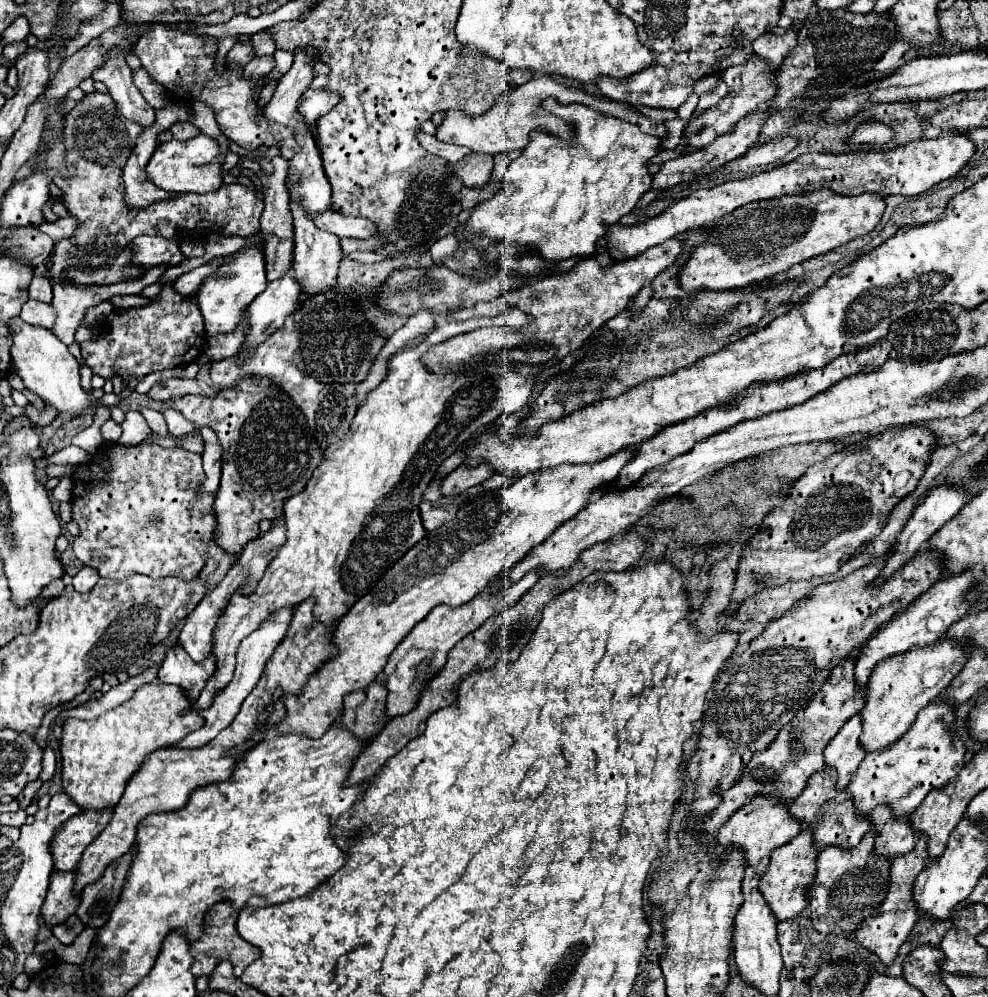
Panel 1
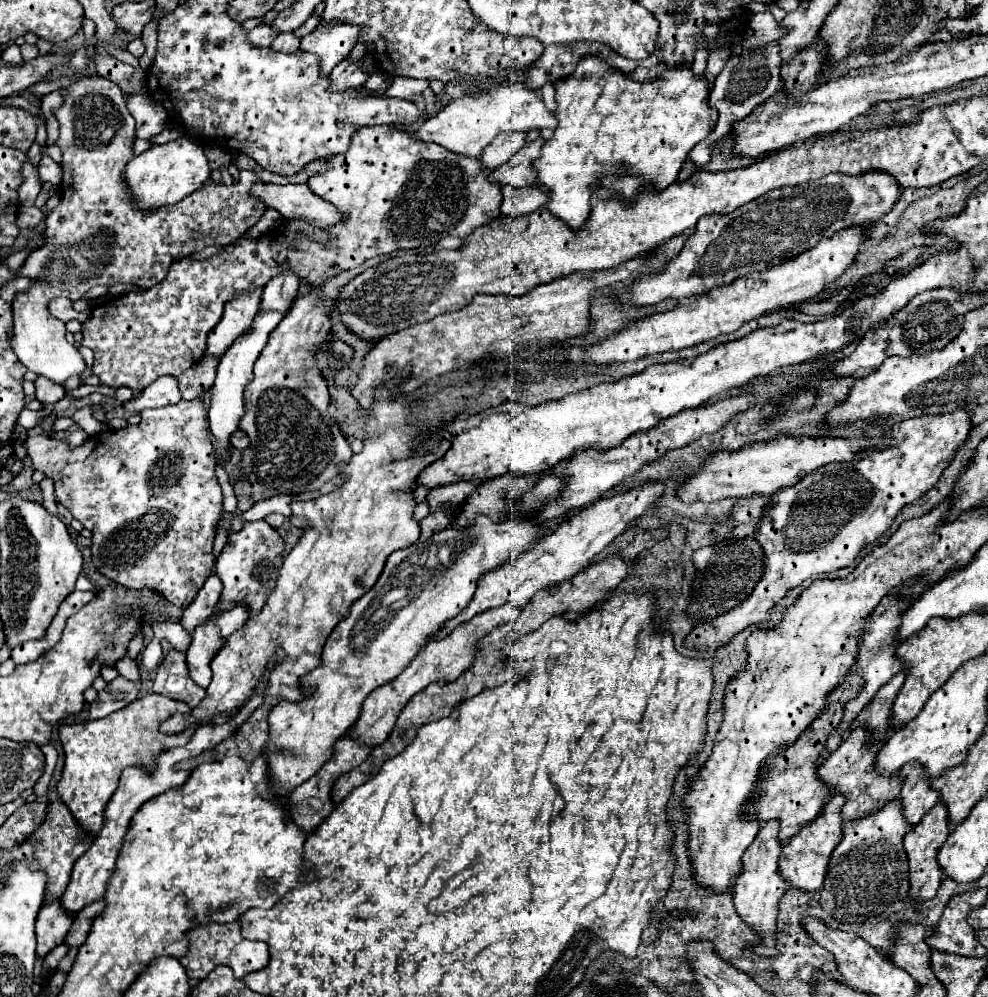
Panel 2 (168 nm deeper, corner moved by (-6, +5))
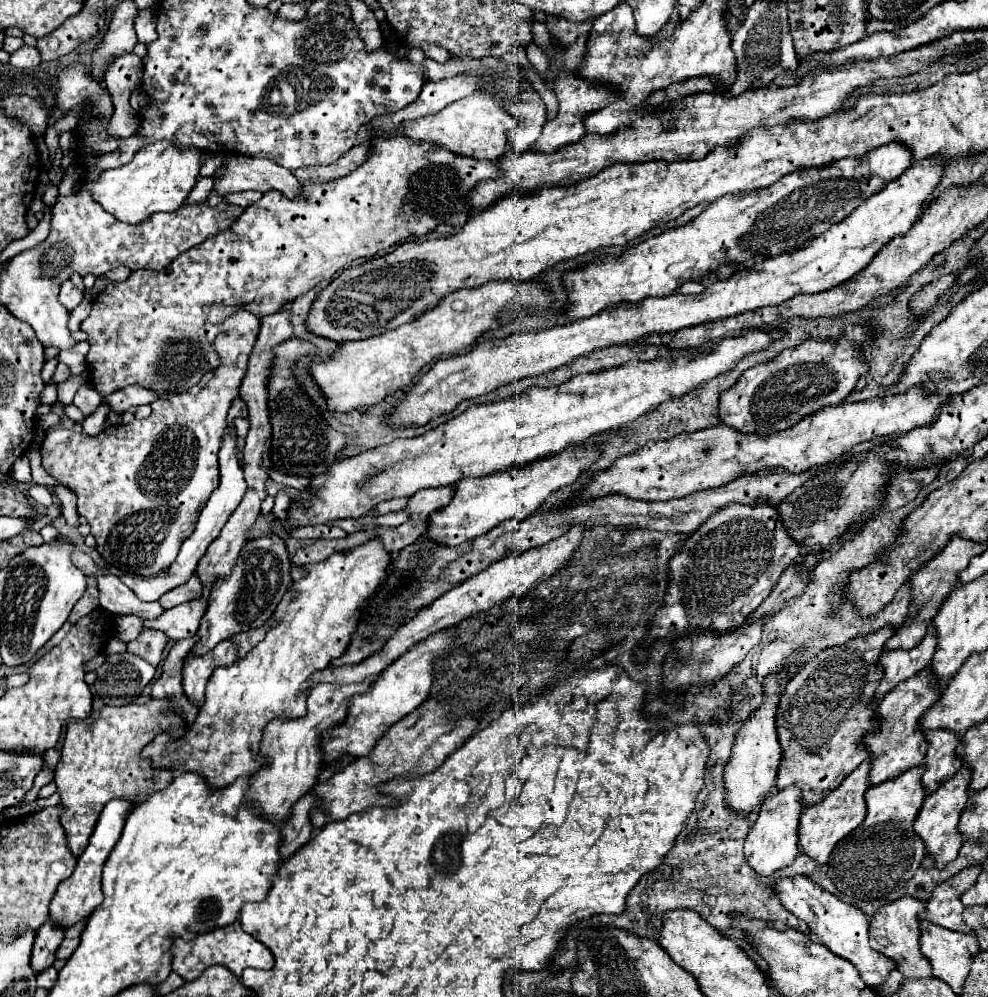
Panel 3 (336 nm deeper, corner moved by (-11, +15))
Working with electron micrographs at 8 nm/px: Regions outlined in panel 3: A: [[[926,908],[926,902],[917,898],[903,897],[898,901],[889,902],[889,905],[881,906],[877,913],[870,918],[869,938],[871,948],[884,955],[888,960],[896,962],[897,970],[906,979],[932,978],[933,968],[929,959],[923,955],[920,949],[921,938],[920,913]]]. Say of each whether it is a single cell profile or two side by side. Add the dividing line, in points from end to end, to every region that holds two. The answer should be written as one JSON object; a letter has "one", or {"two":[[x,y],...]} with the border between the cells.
{"A":"one"}

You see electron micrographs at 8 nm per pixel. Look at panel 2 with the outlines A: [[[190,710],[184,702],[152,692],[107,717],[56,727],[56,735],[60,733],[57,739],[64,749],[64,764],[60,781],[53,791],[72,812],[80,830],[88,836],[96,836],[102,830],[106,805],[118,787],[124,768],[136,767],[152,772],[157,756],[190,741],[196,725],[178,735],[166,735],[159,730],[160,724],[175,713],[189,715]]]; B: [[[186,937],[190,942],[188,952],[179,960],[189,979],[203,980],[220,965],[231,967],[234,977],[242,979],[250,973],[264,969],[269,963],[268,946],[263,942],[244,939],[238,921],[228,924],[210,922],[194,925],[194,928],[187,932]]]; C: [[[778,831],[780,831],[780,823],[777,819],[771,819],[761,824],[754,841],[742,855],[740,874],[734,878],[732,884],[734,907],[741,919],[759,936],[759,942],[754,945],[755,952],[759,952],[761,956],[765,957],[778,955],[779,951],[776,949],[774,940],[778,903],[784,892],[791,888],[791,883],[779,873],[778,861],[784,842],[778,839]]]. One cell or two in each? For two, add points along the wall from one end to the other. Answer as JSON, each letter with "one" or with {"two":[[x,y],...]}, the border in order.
{"A":"one","B":"one","C":"one"}

